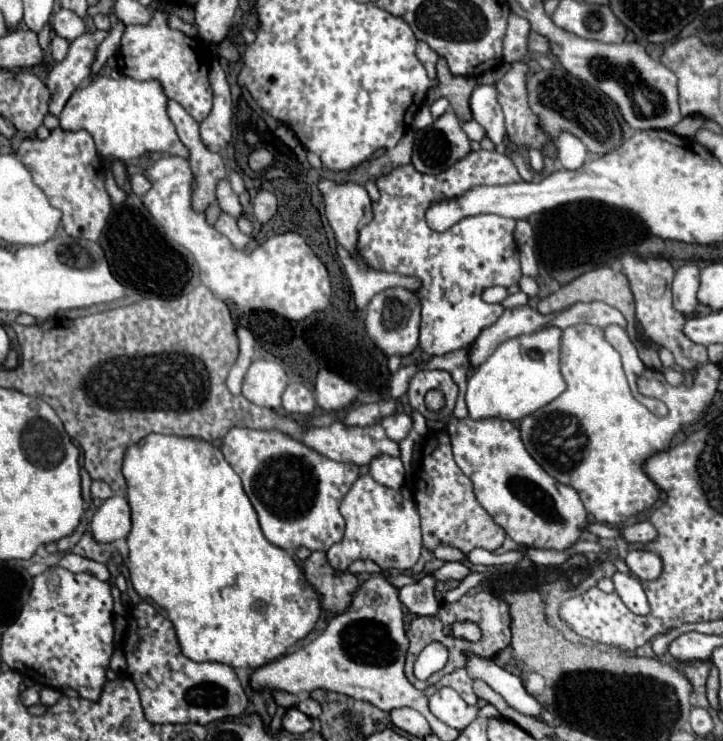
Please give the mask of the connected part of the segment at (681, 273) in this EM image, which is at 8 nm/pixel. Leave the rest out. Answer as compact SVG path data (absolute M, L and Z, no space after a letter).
M691 261L685 262L673 278L673 304L679 312L691 316L697 306L699 268Z

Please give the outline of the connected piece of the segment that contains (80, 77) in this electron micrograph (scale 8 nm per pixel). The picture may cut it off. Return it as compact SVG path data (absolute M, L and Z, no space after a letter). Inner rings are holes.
M97 30L95 34L83 34L75 38L69 46L69 52L65 60L57 62L49 76L47 76L47 88L51 92L51 102L49 102L49 112L59 116L61 110L65 108L69 96L75 92L75 88L89 78L89 66L95 58L95 48L99 42L107 36L105 30Z

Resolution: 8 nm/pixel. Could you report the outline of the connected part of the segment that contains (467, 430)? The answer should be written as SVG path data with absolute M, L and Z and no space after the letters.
M451 418L449 436L457 466L473 482L477 502L519 546L569 550L587 526L587 510L571 486L551 478L525 450L519 428L509 420Z

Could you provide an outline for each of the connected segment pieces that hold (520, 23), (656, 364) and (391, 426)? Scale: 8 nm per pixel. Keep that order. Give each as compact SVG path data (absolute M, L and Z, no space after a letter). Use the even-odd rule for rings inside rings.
M513 12L509 14L509 26L507 26L507 34L503 40L503 62L513 64L527 56L529 30L531 26L527 20L523 20L521 16L515 16Z
M601 266L601 268L591 270L591 272L585 272L583 276L575 278L573 282L569 282L569 284L565 284L565 286L561 286L555 294L549 294L547 298L539 300L537 310L539 310L541 314L555 314L555 312L561 312L561 310L565 310L565 308L569 308L569 306L577 304L577 302L593 302L593 300L601 300L601 302L605 302L605 304L609 304L609 306L617 308L617 310L625 316L625 320L627 320L627 334L631 336L631 342L637 346L637 350L639 350L639 358L643 360L643 364L645 364L647 368L661 370L663 366L661 366L661 362L659 362L657 348L649 348L643 340L639 340L639 338L637 338L635 304L633 304L633 296L631 296L631 290L629 290L629 282L627 282L627 278L625 278L621 272L615 272L615 270L613 270L613 268L609 268L609 266Z
M393 414L393 416L387 416L381 424L383 424L383 428L385 428L385 432L391 440L401 442L409 434L409 430L413 426L413 420L407 414Z

